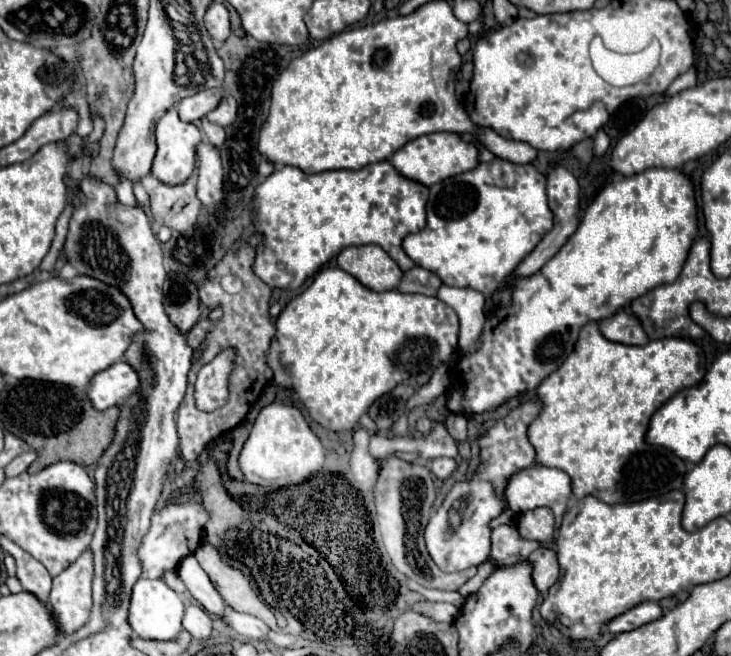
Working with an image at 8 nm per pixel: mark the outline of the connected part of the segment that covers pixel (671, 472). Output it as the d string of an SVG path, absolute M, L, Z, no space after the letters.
M587 323L583 325L583 329L579 331L579 339L573 347L573 351L569 353L569 357L561 363L561 367L557 371L553 371L549 377L545 377L541 381L541 385L537 387L537 393L541 397L541 401L545 403L543 411L539 413L539 417L529 425L529 441L531 445L535 447L537 451L537 459L541 465L545 467L555 467L555 469L561 469L565 471L571 481L573 481L573 495L577 497L583 497L583 495L595 495L599 497L601 501L605 503L633 503L633 501L643 501L643 499L649 499L649 497L659 497L661 493L669 493L669 491L675 491L675 489L683 489L683 479L685 475L689 473L691 469L691 463L689 461L683 461L679 459L673 451L665 449L665 447L659 447L659 445L649 445L645 441L645 429L647 429L647 423L649 423L649 417L669 399L673 397L677 391L685 389L685 387L693 387L697 385L705 375L705 361L703 361L703 353L701 349L689 341L689 339L679 339L679 337L665 337L665 339L655 339L655 341L649 341L647 345L623 345L623 343L615 343L615 341L609 341L603 337L603 333L599 331L599 323Z

